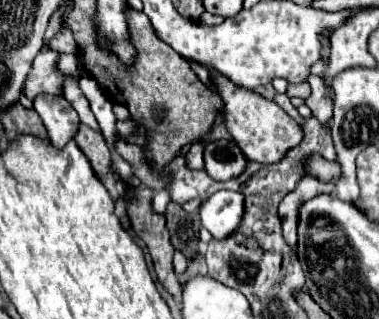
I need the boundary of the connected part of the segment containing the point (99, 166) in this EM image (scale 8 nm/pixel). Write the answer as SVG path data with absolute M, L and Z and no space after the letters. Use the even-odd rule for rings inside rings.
M80 123L78 131L76 131L76 145L82 149L82 153L90 159L96 175L102 179L102 183L106 185L106 189L110 191L110 195L114 199L120 197L120 191L116 187L116 177L110 171L110 151L108 145L104 143L104 137L98 135L94 129L90 129L88 125Z

